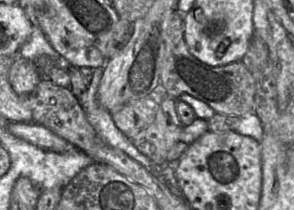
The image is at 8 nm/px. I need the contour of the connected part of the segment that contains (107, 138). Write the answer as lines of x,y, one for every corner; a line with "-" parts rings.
103,67
94,70
88,89
79,98
89,123
94,127
100,139
110,147
122,150
132,159
146,167
149,171
158,173
159,167
145,155
135,149
131,141
116,127
111,115
97,100
97,91
102,78

